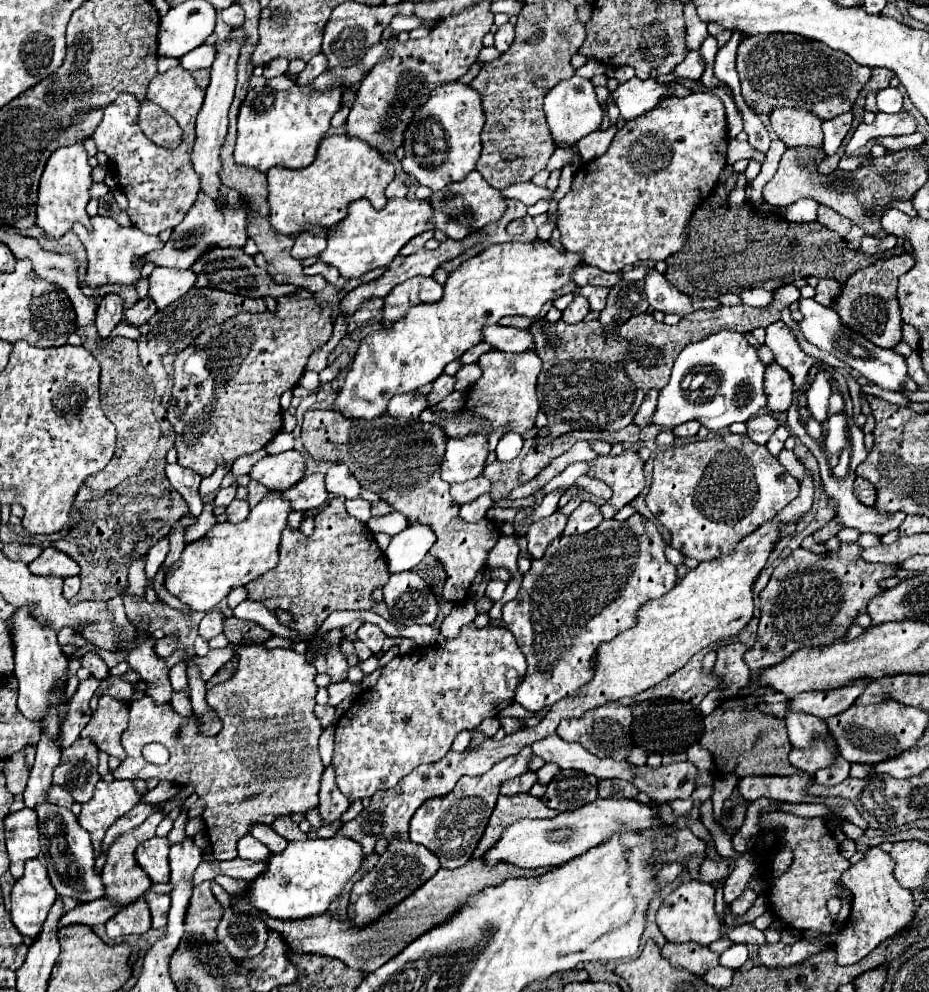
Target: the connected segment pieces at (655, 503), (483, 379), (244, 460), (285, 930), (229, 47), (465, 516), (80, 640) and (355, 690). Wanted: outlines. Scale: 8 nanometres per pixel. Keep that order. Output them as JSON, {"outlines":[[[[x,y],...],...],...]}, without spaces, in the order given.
{"outlines":[[[[726,432],[726,434],[718,434],[710,440],[702,440],[702,442],[692,442],[684,448],[668,448],[662,452],[662,456],[658,456],[654,460],[654,480],[652,480],[652,486],[650,486],[650,492],[646,496],[646,504],[650,508],[650,512],[660,520],[662,526],[668,528],[668,532],[672,534],[672,542],[670,546],[674,546],[676,550],[680,550],[684,556],[688,558],[696,558],[698,562],[704,562],[704,560],[716,560],[716,558],[722,558],[722,556],[730,556],[732,548],[736,548],[736,544],[746,538],[748,534],[752,534],[754,530],[758,530],[760,524],[766,524],[770,522],[788,502],[792,502],[796,498],[796,494],[800,492],[800,482],[778,462],[778,458],[774,458],[766,446],[756,446],[746,434],[744,436],[738,436],[738,434],[732,434],[732,432]]],[[[490,350],[482,354],[476,362],[482,370],[482,376],[468,390],[464,408],[458,412],[434,412],[440,428],[448,438],[468,438],[468,434],[484,434],[486,438],[506,428],[508,432],[526,434],[534,428],[534,418],[538,414],[538,398],[536,398],[536,378],[542,370],[542,362],[534,350],[526,350],[520,354],[508,354]]],[[[262,448],[262,450],[258,450],[258,452],[254,452],[254,454],[248,454],[239,457],[234,464],[232,465],[231,472],[235,477],[235,482],[232,484],[233,487],[238,487],[237,478],[239,475],[248,475],[252,466],[264,458],[267,455],[266,450]]],[[[482,858],[470,860],[464,866],[454,868],[454,870],[440,868],[412,896],[402,900],[396,908],[392,908],[388,914],[384,914],[372,926],[366,926],[360,930],[354,928],[348,922],[348,918],[340,920],[338,916],[326,916],[326,914],[320,914],[314,918],[302,918],[302,920],[288,920],[288,922],[280,922],[280,920],[268,918],[268,916],[262,916],[262,918],[264,918],[266,926],[270,930],[280,932],[284,936],[284,940],[288,942],[288,946],[296,952],[312,952],[312,954],[332,956],[332,958],[342,960],[344,964],[348,964],[354,970],[374,972],[384,962],[388,962],[390,958],[400,954],[412,940],[416,940],[424,932],[432,930],[434,926],[440,926],[450,916],[454,916],[460,910],[460,906],[468,904],[468,898],[476,896],[484,888],[498,886],[500,882],[504,882],[508,878],[516,878],[516,876],[540,876],[548,870],[550,868],[528,870],[528,868],[518,868],[518,866],[512,866],[506,862],[486,864],[486,860],[482,860]]],[[[234,28],[232,34],[224,40],[224,44],[220,46],[220,52],[216,54],[216,60],[212,64],[212,80],[210,86],[206,88],[206,98],[204,98],[204,106],[198,112],[198,122],[196,122],[196,144],[192,150],[192,166],[198,172],[200,180],[202,180],[202,192],[208,194],[210,198],[220,198],[220,176],[218,170],[222,166],[220,162],[220,150],[224,144],[224,138],[228,134],[228,110],[234,98],[234,86],[236,86],[236,60],[240,54],[240,46],[244,40],[244,32],[242,28]]],[[[486,494],[486,496],[480,496],[468,504],[462,504],[460,506],[460,518],[464,522],[476,522],[476,520],[482,520],[486,516],[486,510],[492,506],[492,498]]],[[[63,628],[57,634],[57,639],[61,646],[72,644],[76,647],[81,647],[85,644],[89,644],[86,639],[84,639],[81,635],[75,633],[71,628]]],[[[344,680],[344,682],[338,682],[338,684],[330,684],[328,686],[328,692],[330,692],[330,704],[332,706],[338,706],[344,698],[348,696],[358,696],[362,694],[362,686],[356,684],[356,682],[350,682],[350,680]]]]}

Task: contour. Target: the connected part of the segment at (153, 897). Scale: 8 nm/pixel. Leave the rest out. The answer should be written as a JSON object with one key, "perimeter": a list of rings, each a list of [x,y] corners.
{"perimeter":[[[152,888],[144,894],[144,900],[150,906],[152,912],[152,926],[154,928],[164,928],[166,926],[166,914],[170,908],[170,896],[168,894],[156,894]]]}

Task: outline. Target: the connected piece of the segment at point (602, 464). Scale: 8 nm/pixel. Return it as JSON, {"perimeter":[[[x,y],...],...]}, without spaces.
{"perimeter":[[[624,450],[618,456],[598,456],[588,464],[586,476],[604,480],[612,488],[612,498],[600,507],[604,519],[614,518],[614,512],[634,500],[644,488],[644,460],[636,450]]]}

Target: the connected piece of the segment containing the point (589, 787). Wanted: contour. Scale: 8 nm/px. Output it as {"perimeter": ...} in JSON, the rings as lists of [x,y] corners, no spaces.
{"perimeter":[[[560,770],[550,784],[542,802],[558,812],[576,810],[598,798],[598,780],[580,770]]]}

